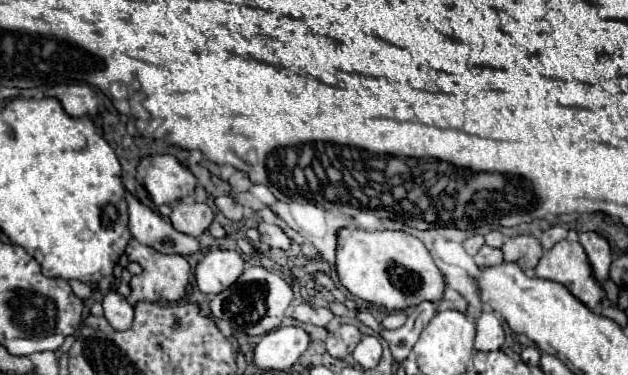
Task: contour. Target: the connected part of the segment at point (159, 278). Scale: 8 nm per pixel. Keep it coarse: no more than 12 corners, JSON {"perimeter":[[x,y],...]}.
{"perimeter":[[129,241],[125,253],[143,273],[131,279],[129,303],[173,303],[185,295],[185,257]]}

